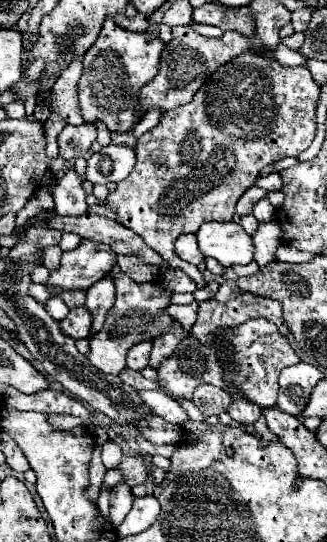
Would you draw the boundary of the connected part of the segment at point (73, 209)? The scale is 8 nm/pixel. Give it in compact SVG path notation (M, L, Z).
M74 168L66 170L66 174L56 182L52 196L56 202L56 214L60 216L82 216L88 212L82 178Z

